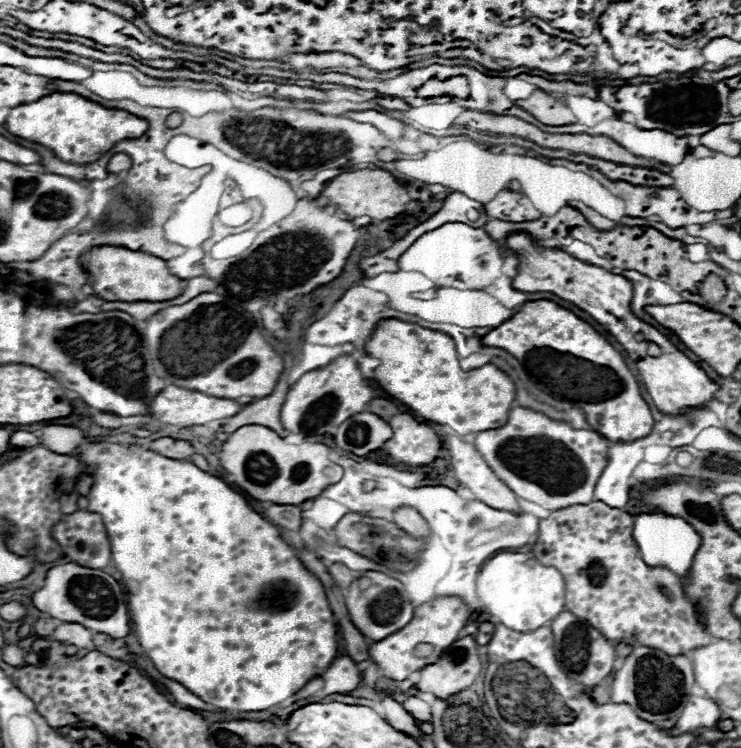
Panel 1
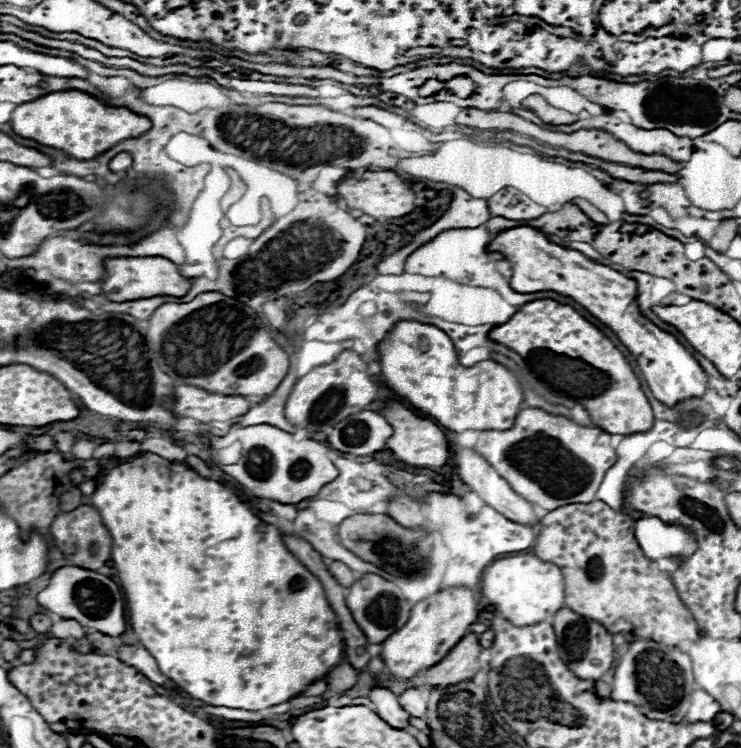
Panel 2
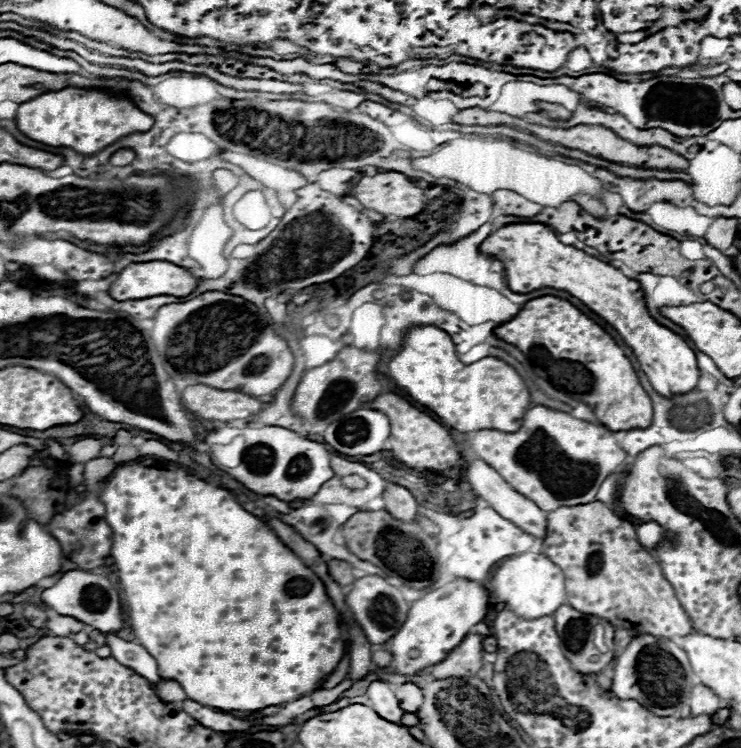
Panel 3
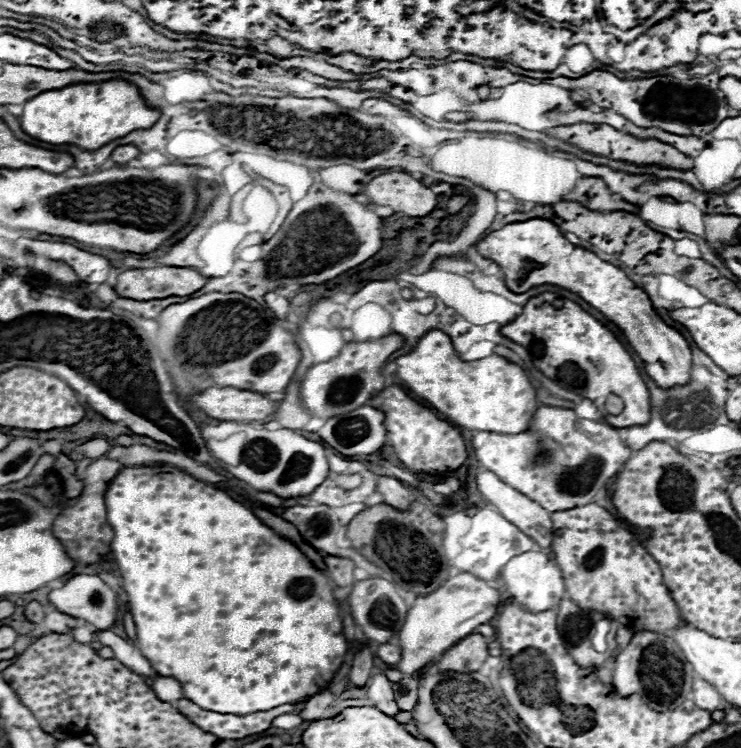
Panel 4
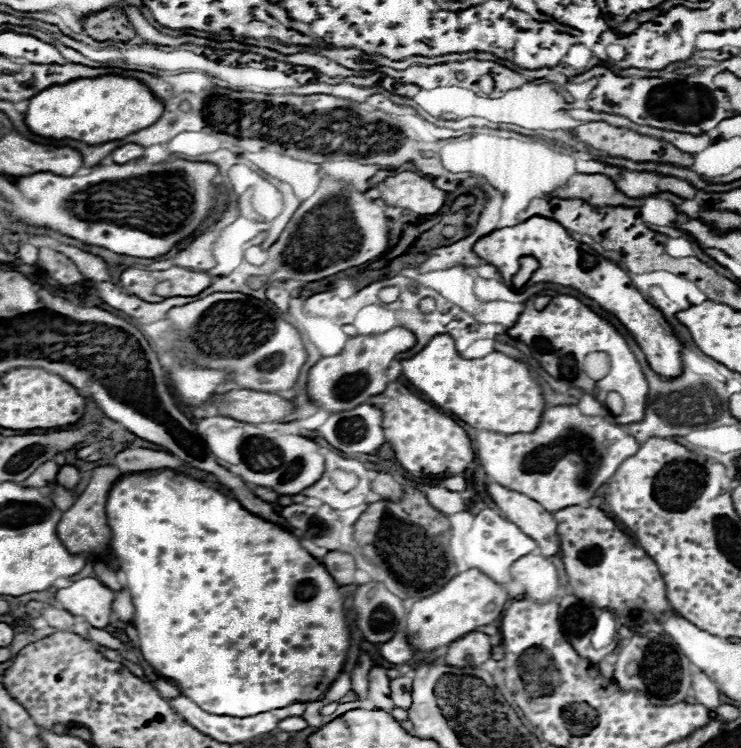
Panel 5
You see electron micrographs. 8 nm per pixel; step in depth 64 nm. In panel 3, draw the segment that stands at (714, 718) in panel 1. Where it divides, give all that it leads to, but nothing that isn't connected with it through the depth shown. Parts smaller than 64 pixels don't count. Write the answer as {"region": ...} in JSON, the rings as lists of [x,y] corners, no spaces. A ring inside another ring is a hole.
{"region":[[[702,684],[694,686],[692,698],[694,698],[694,702],[690,702],[690,712],[692,712],[692,716],[702,716],[702,714],[712,716],[716,710],[720,710],[720,700],[718,700],[718,696],[716,696],[710,688],[706,688],[706,686],[702,686]]]}

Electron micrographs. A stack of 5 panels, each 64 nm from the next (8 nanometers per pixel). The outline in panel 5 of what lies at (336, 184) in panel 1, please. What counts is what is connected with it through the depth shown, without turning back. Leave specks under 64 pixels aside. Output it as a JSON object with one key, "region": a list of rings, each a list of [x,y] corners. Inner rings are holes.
{"region":[[[400,172],[388,176],[376,186],[380,200],[388,206],[398,206],[414,214],[436,214],[446,198],[446,192],[432,186],[430,180],[416,176],[414,172]]]}

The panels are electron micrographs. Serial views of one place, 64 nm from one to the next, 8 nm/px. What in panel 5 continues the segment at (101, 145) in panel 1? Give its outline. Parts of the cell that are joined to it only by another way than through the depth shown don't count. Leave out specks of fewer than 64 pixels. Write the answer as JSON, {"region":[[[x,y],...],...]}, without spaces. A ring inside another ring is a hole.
{"region":[[[98,76],[80,78],[62,86],[50,86],[28,100],[24,124],[36,136],[50,140],[78,140],[90,146],[120,140],[132,132],[152,126],[162,116],[164,104],[134,78]]]}

